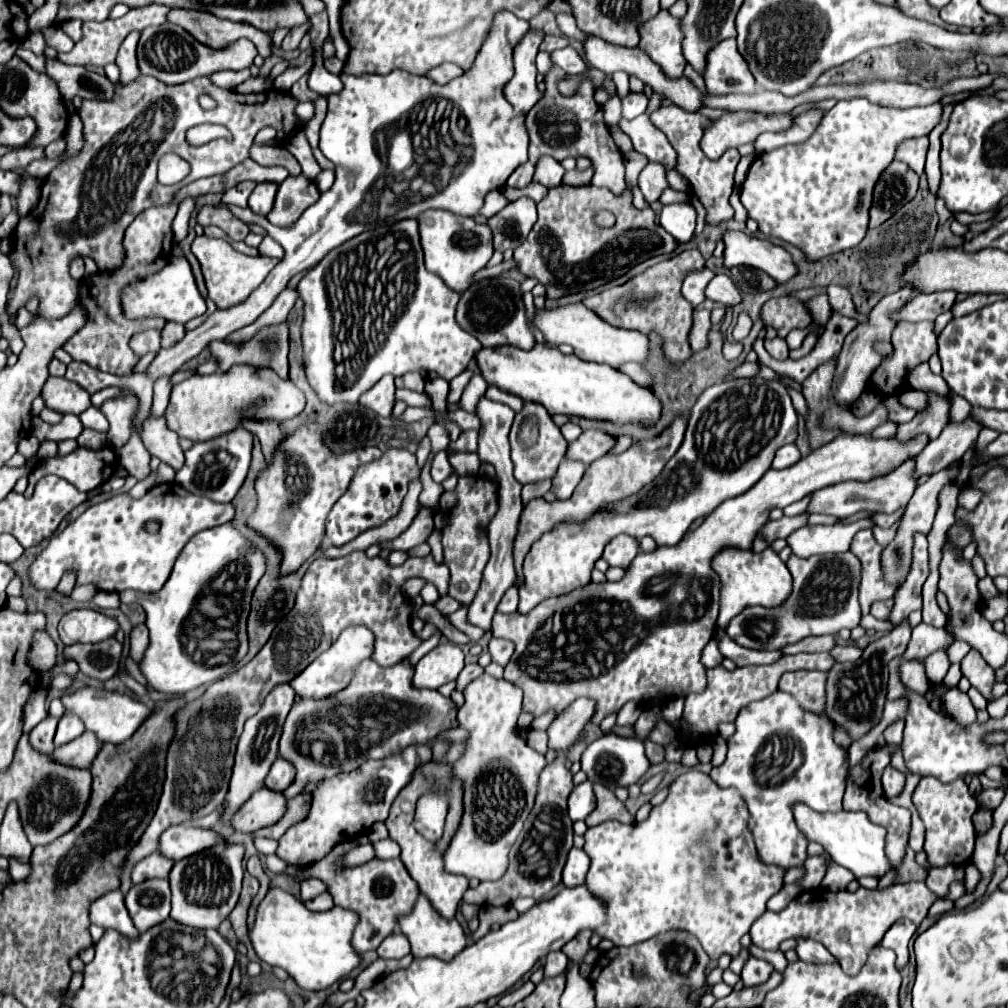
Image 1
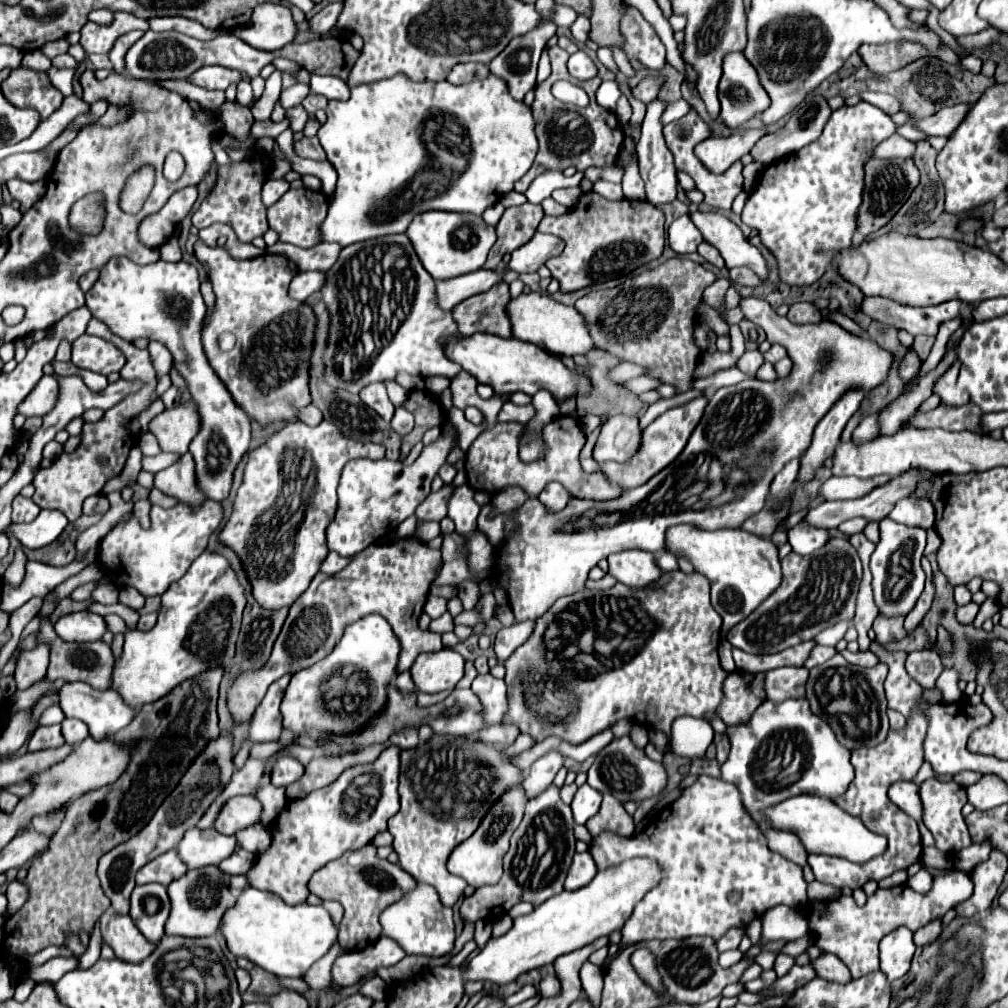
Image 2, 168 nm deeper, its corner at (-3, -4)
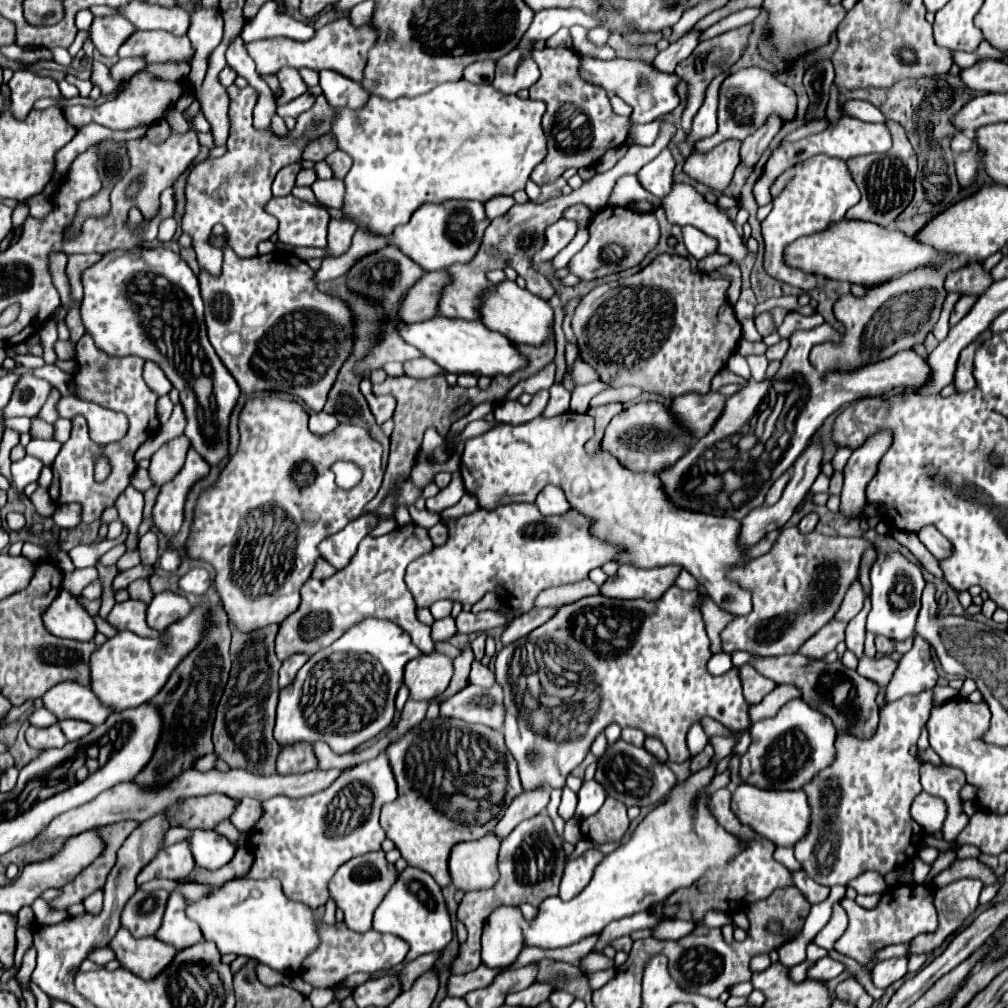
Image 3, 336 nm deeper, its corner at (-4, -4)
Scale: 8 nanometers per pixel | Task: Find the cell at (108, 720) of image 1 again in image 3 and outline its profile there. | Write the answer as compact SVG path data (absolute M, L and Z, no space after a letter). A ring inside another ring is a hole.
M76 682L56 684L52 690L48 690L42 696L42 702L44 708L48 708L58 720L76 718L98 726L110 714L110 710L104 704L100 704L100 700L94 696L94 692L88 686Z

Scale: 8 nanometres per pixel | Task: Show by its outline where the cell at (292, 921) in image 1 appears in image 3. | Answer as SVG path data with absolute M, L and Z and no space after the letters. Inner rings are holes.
M234 878L208 892L196 902L188 902L188 918L198 922L202 936L216 944L220 954L242 954L258 958L262 964L284 974L298 974L302 960L316 950L316 912L284 896L278 880Z

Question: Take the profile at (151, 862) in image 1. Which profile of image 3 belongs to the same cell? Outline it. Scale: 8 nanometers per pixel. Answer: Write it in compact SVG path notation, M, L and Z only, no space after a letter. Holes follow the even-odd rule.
M188 840L184 842L176 842L164 850L160 850L156 854L156 858L142 868L142 872L138 874L138 886L142 886L144 882L150 882L154 878L170 878L170 880L178 880L188 876L194 870L194 856L188 848Z

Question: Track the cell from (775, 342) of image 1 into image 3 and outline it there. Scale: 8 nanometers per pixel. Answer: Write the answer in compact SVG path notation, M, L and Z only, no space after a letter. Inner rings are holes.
M780 340L778 344L774 344L774 346L770 346L770 348L768 348L766 358L768 358L768 360L782 360L782 358L786 356L788 348L790 348L788 340Z

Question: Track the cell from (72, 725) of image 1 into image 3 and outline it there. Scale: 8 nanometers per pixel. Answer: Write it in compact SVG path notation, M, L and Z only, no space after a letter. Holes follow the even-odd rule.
M60 720L58 724L60 724L66 740L80 740L94 728L94 724L88 724L84 720Z

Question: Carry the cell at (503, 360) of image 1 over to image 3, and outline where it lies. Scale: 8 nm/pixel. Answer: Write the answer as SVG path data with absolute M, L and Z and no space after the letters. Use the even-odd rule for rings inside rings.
M436 314L436 318L428 318L424 322L404 324L398 330L404 342L418 348L426 358L434 360L444 372L454 374L474 374L474 376L496 376L496 374L512 374L514 370L526 366L526 358L514 348L514 344L502 336L500 332L488 330L482 322L476 320L446 320L446 316Z

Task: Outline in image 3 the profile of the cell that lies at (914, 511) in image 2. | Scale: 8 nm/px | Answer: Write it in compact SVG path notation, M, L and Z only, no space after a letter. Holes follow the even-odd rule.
M926 526L918 538L936 556L936 560L946 560L952 554L952 544L934 526Z

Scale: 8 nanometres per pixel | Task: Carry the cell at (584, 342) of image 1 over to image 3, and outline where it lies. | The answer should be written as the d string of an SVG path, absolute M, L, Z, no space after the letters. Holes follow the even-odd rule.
M504 280L496 284L496 290L486 292L478 312L480 312L480 322L486 328L508 336L508 340L512 342L524 342L532 346L538 346L548 340L552 320L554 320L554 312L544 298L534 296L532 292L528 292L526 288L520 288L516 282L510 282L510 280Z

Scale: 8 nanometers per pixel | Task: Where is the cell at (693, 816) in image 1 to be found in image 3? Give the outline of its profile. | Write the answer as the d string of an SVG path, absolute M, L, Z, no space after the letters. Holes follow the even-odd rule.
M726 786L718 792L712 794L710 798L710 810L716 816L716 820L732 834L750 840L750 846L740 852L740 856L736 856L732 860L732 864L720 866L712 872L708 872L706 876L702 876L696 884L692 884L690 888L680 888L674 894L670 894L664 902L658 902L650 908L652 914L658 914L662 918L680 918L680 920L690 920L690 922L700 922L704 912L708 910L724 910L724 912L736 912L746 908L750 902L754 900L762 900L768 898L776 888L782 886L792 886L792 876L790 870L786 870L782 864L778 864L772 854L774 854L774 844L768 842L768 838L754 834L748 826L740 824L740 820L732 814L730 810L730 796L732 796L732 788Z

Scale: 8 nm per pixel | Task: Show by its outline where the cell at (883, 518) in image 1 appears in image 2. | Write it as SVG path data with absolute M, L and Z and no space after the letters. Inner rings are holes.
M853 518L853 520L843 522L843 524L839 526L839 532L843 532L845 536L851 536L851 534L855 534L855 532L863 532L863 528L865 528L867 524L869 524L869 522L863 520L863 518Z

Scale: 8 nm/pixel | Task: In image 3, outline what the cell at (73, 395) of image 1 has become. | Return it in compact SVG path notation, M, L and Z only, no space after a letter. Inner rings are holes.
M22 374L20 380L16 382L10 402L4 406L4 418L12 418L12 416L32 418L32 416L36 416L40 412L40 408L44 406L50 388L52 386L46 380L40 380L30 374Z

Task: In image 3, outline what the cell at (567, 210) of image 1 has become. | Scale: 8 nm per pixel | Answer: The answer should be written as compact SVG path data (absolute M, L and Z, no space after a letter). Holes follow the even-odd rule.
M606 206L602 212L596 214L596 218L590 224L590 240L572 260L570 270L572 274L580 276L582 280L596 280L608 274L616 274L622 270L628 270L642 262L642 258L658 244L660 228L656 222L656 216L650 214L638 214L628 208L610 208Z

